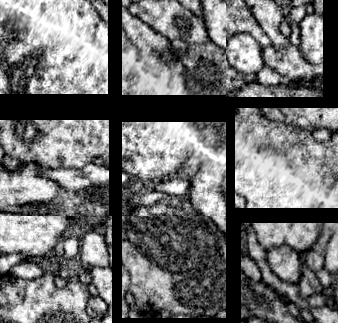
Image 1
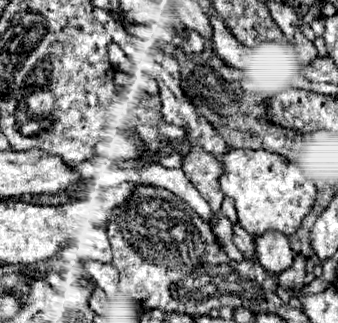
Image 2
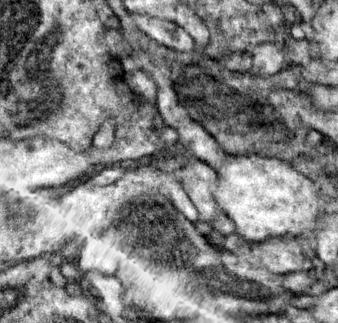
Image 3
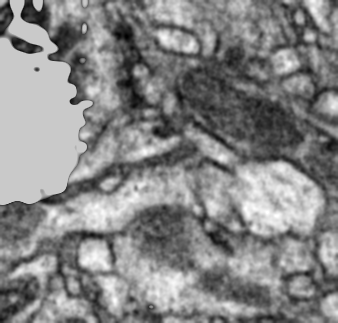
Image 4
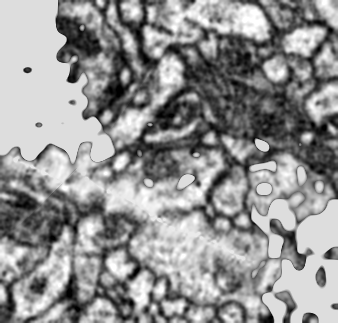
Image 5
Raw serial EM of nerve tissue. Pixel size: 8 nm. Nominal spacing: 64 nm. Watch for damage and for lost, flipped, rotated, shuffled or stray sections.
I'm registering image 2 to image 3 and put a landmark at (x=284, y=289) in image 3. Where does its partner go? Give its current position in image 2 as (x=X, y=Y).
(x=283, y=288)

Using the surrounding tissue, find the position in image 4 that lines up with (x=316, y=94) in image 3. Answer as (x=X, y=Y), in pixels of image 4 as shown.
(x=326, y=99)

